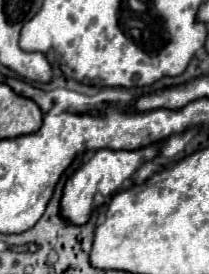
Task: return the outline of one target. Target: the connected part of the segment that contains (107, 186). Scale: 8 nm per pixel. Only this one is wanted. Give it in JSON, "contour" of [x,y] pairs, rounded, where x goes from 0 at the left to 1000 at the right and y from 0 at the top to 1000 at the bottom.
{"contour":[[[756,515],[746,529],[708,529],[708,536],[679,536],[651,551],[507,551],[507,544],[450,551],[450,566],[316,653],[297,726],[287,726],[297,799],[316,799],[316,814],[373,814],[373,821],[421,814],[440,763],[450,763],[450,712],[478,704],[478,712],[517,719],[517,712],[555,704],[593,661],[632,653],[632,639],[660,624],[660,609],[689,588],[718,588],[766,558],[775,529],[785,529],[785,515]]]}

